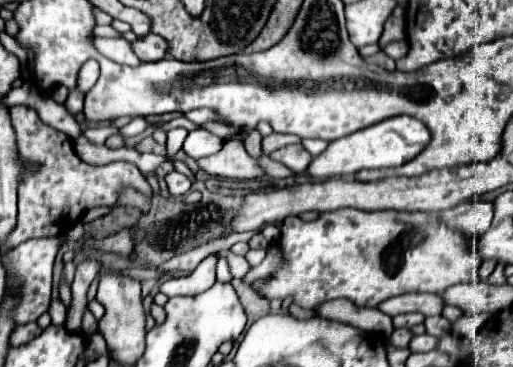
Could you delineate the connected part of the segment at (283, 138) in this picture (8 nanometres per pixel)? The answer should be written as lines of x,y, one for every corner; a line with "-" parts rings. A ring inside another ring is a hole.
271,134
269,136
269,148
281,148
287,144
297,144
301,142
301,138
297,136
287,136
287,134

